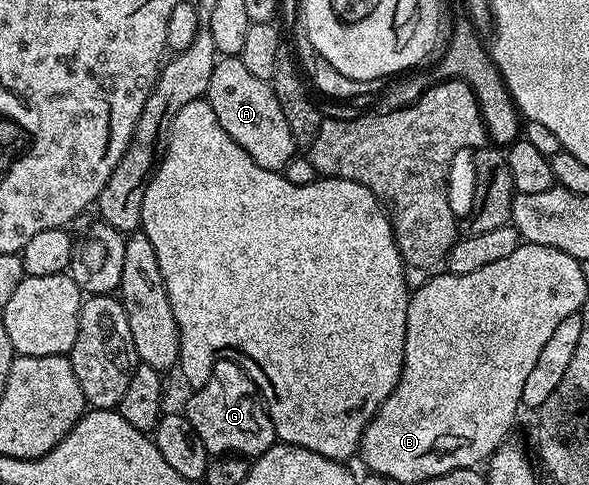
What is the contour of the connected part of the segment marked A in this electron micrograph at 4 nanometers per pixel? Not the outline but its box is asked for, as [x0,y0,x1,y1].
[205,57,297,173]

